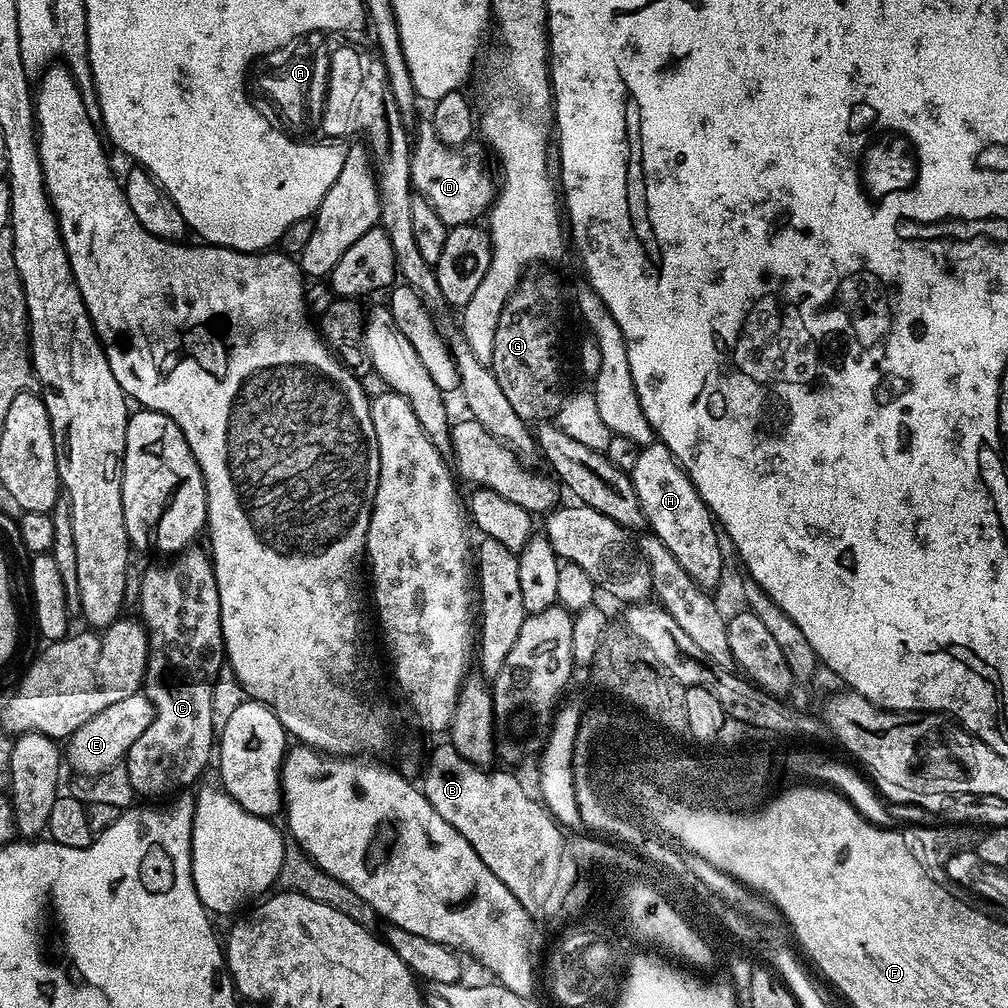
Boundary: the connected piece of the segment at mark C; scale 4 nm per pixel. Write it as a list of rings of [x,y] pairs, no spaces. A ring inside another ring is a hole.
[[[200,546],[185,548],[173,555],[169,564],[156,564],[144,572],[140,580],[140,613],[148,634],[148,665],[144,671],[142,692],[153,703],[153,722],[130,746],[123,765],[129,772],[130,785],[137,797],[168,798],[179,788],[192,784],[214,760],[214,728],[212,732],[212,687],[226,664],[224,635],[220,621],[218,582],[212,569],[212,557]]]

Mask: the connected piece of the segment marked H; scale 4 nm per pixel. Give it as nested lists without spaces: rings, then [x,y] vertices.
[[[659,442],[645,444],[641,447],[638,462],[630,475],[651,535],[657,536],[666,546],[666,550],[670,550],[670,554],[674,554],[674,558],[678,558],[682,570],[686,570],[686,574],[690,574],[690,578],[694,578],[694,582],[699,588],[712,590],[712,587],[719,582],[720,575],[724,572],[724,552],[720,549],[722,536],[718,531],[718,525],[711,510],[704,505],[698,490],[692,485],[692,479],[677,464],[675,458],[670,454],[670,450]]]

